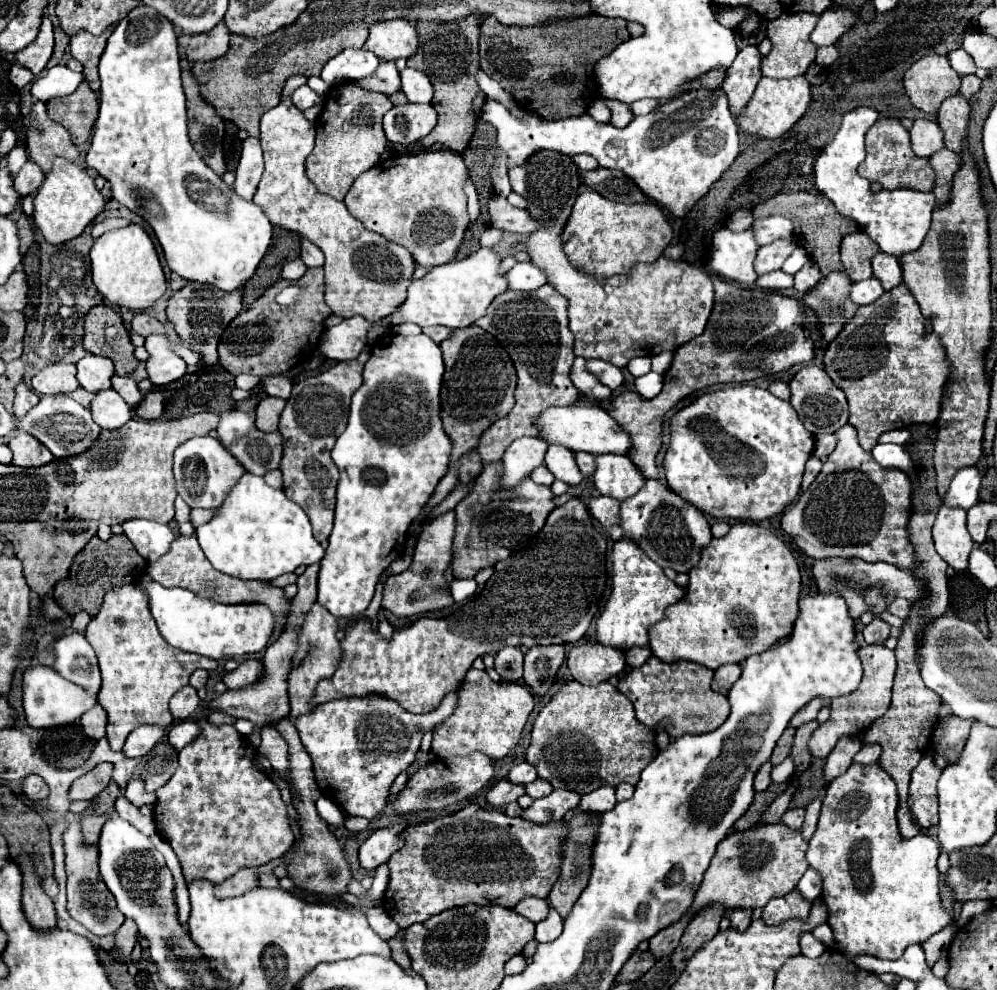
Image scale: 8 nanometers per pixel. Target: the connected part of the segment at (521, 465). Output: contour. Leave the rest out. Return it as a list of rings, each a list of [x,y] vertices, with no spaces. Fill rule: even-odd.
[[[537,437],[515,439],[507,447],[507,451],[501,459],[503,471],[499,475],[499,487],[511,489],[511,487],[519,485],[523,479],[527,479],[531,475],[531,471],[543,463],[545,451],[547,451],[547,443],[543,443]]]

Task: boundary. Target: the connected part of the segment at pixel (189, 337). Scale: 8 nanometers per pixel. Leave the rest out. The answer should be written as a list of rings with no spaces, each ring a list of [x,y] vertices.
[[[189,281],[183,289],[175,291],[171,299],[167,301],[167,317],[173,323],[179,337],[189,343],[193,351],[199,351],[203,355],[201,365],[211,367],[217,363],[217,343],[223,333],[223,329],[235,319],[241,311],[241,289],[235,291],[221,291],[207,283],[195,283]]]

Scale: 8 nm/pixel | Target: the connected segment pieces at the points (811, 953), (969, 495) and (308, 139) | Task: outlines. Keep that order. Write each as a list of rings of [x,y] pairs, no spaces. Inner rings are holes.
[[[801,933],[799,945],[801,945],[801,953],[805,953],[807,957],[819,957],[823,951],[827,951],[823,943],[819,943],[811,933]]]
[[[961,467],[949,483],[949,489],[943,497],[943,505],[961,507],[965,511],[971,509],[979,501],[977,497],[979,485],[981,485],[981,473],[975,467]]]
[[[303,75],[289,77],[283,87],[283,101],[277,107],[265,111],[265,115],[261,117],[261,137],[259,139],[261,139],[261,147],[265,153],[265,171],[263,171],[263,177],[261,177],[261,183],[257,187],[253,201],[265,211],[267,219],[273,225],[295,231],[295,233],[307,237],[317,247],[321,247],[321,251],[325,255],[325,265],[323,265],[325,267],[325,301],[335,315],[341,315],[345,319],[351,315],[363,315],[367,321],[377,321],[377,319],[389,315],[407,297],[407,287],[411,283],[415,259],[411,257],[411,253],[405,251],[405,247],[391,243],[373,231],[363,229],[363,223],[347,213],[347,207],[343,201],[337,201],[329,195],[319,193],[315,189],[315,185],[307,179],[305,159],[313,151],[315,123],[307,121],[303,117],[303,113],[289,99],[289,95],[299,85],[304,85],[306,82],[307,78]]]

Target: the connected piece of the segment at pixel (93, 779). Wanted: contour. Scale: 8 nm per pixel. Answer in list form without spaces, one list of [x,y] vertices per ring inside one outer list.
[[[99,763],[93,771],[89,771],[87,775],[79,777],[69,791],[69,799],[77,801],[77,799],[93,799],[95,795],[99,795],[111,779],[113,773],[113,765],[111,763]]]

